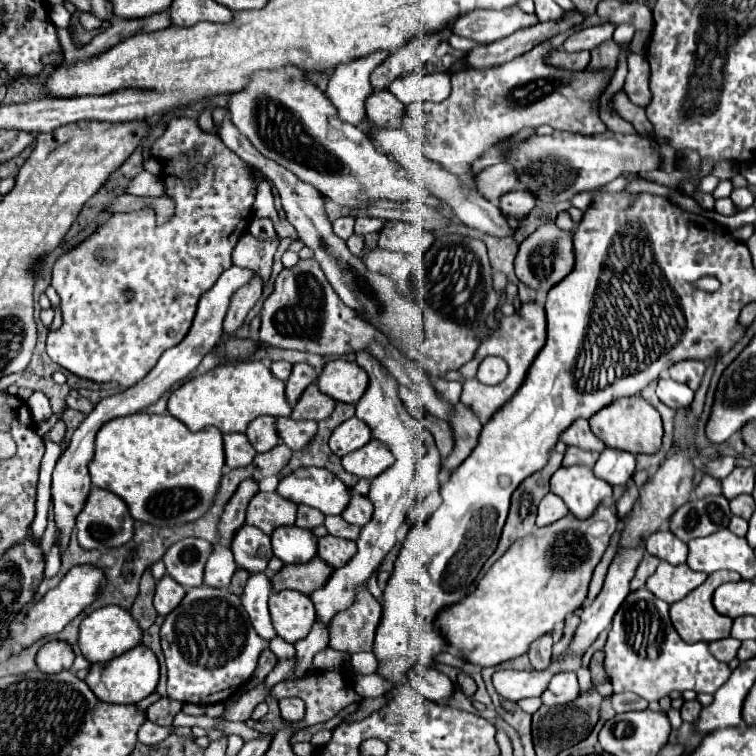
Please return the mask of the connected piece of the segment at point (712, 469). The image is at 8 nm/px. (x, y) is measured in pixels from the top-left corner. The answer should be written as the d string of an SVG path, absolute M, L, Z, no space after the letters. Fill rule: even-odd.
M719 456L719 458L709 460L705 464L705 474L723 480L733 470L733 466L735 466L735 458L733 456Z

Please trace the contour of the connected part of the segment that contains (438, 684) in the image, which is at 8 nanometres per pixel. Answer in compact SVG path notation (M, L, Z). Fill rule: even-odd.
M415 664L409 672L407 672L407 678L409 678L409 684L421 694L425 696L427 700L433 700L433 702L439 702L439 700L447 700L455 686L453 682L437 672L435 668L425 668L423 664Z

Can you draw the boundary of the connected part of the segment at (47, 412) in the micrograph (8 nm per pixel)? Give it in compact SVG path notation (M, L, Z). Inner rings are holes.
M33 392L31 398L25 402L25 406L29 408L29 414L35 422L47 422L53 416L51 404L43 392Z

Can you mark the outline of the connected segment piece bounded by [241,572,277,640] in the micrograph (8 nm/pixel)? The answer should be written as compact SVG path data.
M265 572L251 574L247 580L247 586L245 586L245 592L241 594L243 608L249 614L253 628L257 630L257 634L263 640L271 640L277 636L273 626L271 626L271 616L267 610L269 594L271 594L271 582L269 582L269 576Z

